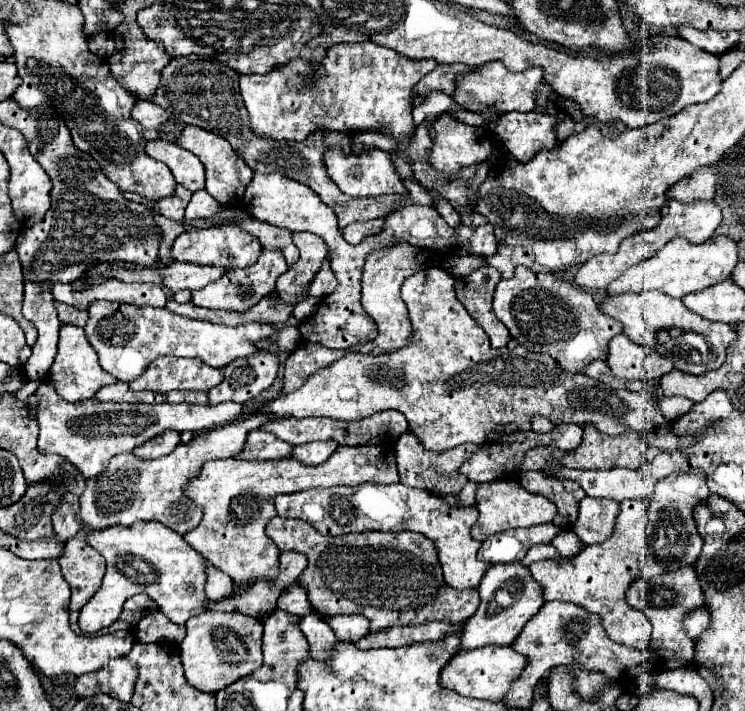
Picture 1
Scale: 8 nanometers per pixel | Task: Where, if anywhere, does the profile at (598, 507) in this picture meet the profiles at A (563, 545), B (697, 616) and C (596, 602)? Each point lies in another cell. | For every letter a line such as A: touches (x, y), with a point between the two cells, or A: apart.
A: touches (577, 537)
B: apart
C: touches (611, 533)

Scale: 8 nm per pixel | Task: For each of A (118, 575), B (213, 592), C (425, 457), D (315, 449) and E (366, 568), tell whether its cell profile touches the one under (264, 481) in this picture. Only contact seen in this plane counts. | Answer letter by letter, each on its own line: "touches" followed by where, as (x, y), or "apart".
A: touches (194, 549)
B: touches (223, 572)
C: touches (395, 461)
D: touches (315, 465)
E: touches (273, 542)

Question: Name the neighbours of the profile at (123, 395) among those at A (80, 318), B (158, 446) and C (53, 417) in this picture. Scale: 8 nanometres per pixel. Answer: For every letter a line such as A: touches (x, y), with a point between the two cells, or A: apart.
A: apart
B: apart
C: touches (110, 401)

